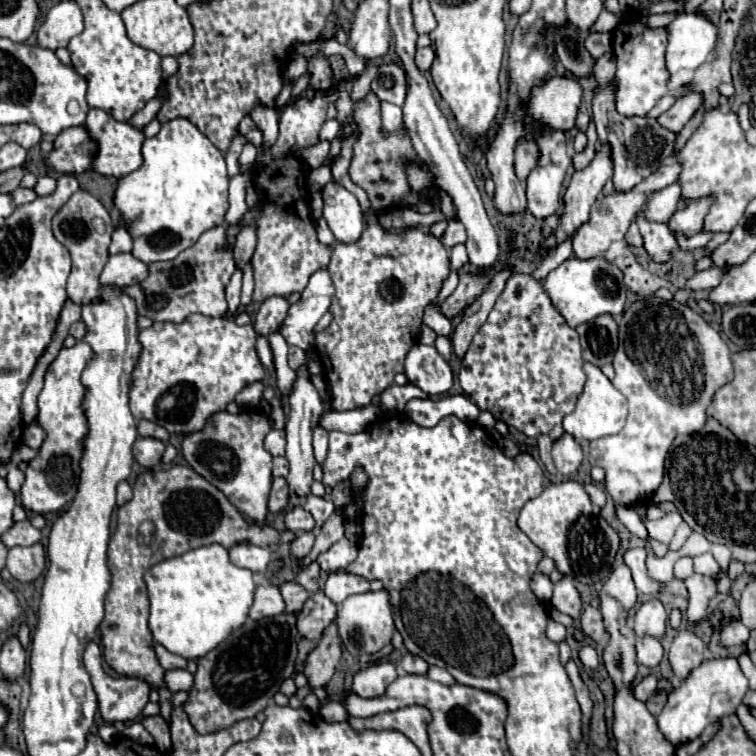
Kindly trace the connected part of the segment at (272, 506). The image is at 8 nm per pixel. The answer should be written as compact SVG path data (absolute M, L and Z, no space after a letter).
M276 477L274 483L272 483L268 509L272 513L276 513L276 511L282 511L286 505L288 505L288 485L286 485L286 479L284 477Z

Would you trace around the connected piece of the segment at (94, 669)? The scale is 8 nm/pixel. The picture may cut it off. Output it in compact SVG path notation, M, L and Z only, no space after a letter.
M90 641L84 651L84 665L90 673L90 679L92 679L96 695L98 695L98 703L100 703L100 715L106 723L132 721L142 713L144 705L148 703L148 693L150 693L150 685L144 679L140 679L140 677L110 677L110 675L102 673L102 655L94 641Z

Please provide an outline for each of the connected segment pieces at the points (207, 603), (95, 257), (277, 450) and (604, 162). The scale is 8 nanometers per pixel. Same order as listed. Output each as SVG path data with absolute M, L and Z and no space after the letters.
M222 545L198 547L184 555L164 559L146 571L144 581L150 597L148 627L154 641L184 659L204 657L224 637L240 629L248 619L256 589L252 571L236 567Z
M78 189L52 219L52 229L54 229L54 237L62 245L66 245L72 255L72 273L68 277L68 287L66 287L68 297L78 305L92 303L98 297L98 289L100 289L98 279L108 261L108 245L110 245L110 235L114 231L108 211L88 191Z
M272 429L272 431L266 435L266 439L264 439L264 447L266 447L266 451L268 451L270 455L274 455L274 457L284 455L284 451L286 451L286 433L284 433L282 429L280 429L280 431Z
M602 143L592 163L586 169L576 171L572 175L564 195L562 225L550 239L544 241L544 249L552 249L566 237L572 237L576 229L588 221L590 207L610 177L612 177L612 149L608 149L608 145Z

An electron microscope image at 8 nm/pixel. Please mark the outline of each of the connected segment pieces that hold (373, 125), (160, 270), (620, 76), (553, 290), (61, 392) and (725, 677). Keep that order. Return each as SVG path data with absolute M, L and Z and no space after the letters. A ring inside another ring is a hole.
M372 91L356 105L354 123L358 125L358 141L354 143L354 155L348 173L350 179L368 193L372 209L378 213L390 207L418 203L430 203L440 209L440 199L428 197L428 193L420 197L420 193L416 193L416 189L408 185L408 177L404 177L404 165L408 165L408 161L416 161L416 165L420 165L420 159L416 157L416 151L412 149L412 141L408 141L408 133L404 133L404 127L396 133L384 133L380 117L380 99Z
M220 225L204 233L196 245L180 253L172 261L158 261L150 265L150 275L140 283L126 289L136 299L138 313L152 321L180 323L190 313L202 313L208 317L222 317L226 313L224 289L236 271L232 251L224 249L226 227Z
M636 19L622 21L612 31L612 45L616 57L616 109L624 117L646 117L656 101L668 93L668 69L664 63L664 51L668 45L668 29L666 27L650 27Z
M594 257L588 261L568 259L558 269L548 273L544 287L548 291L548 297L552 299L552 305L560 311L570 327L586 323L604 313L620 315L624 311L628 291L624 283L624 273L604 257Z
M78 341L70 349L60 349L58 357L46 371L44 389L38 395L38 425L46 431L46 441L40 447L40 453L28 463L26 481L22 485L22 505L32 513L56 513L64 509L76 495L78 475L80 475L80 451L82 437L88 431L86 417L82 413L82 397L84 387L80 383L80 375L92 357L92 349L88 343Z
M736 659L704 661L682 681L678 689L672 689L668 693L668 703L658 715L658 729L676 747L694 741L708 727L708 723L718 719L720 713L724 715L736 713L736 707L742 703L746 691L748 691L748 679L742 675ZM716 705L720 705L722 709L716 711Z

